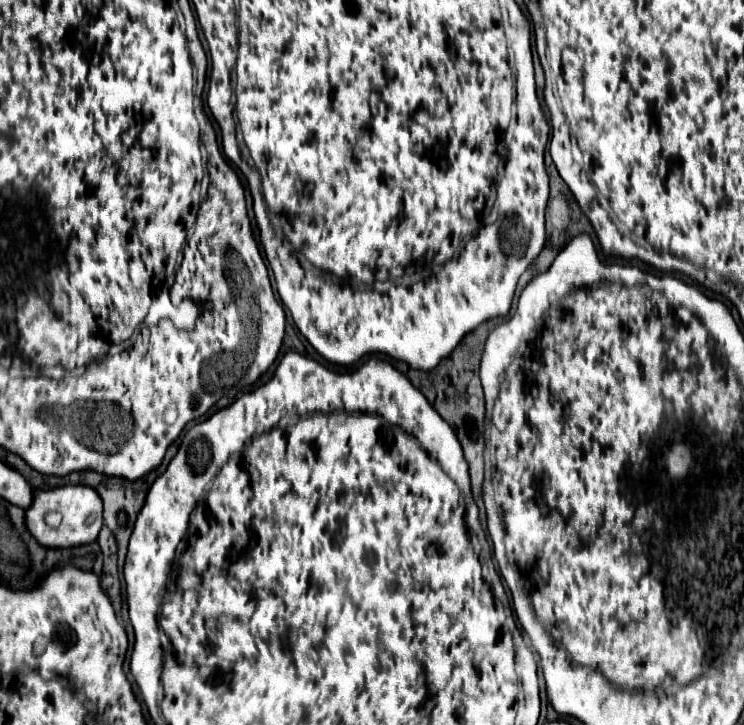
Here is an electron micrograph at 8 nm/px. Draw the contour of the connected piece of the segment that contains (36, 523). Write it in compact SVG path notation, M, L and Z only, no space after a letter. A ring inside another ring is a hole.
M61 486L51 490L35 490L33 504L27 510L25 526L31 536L45 548L73 548L91 544L103 526L101 498L89 486Z

